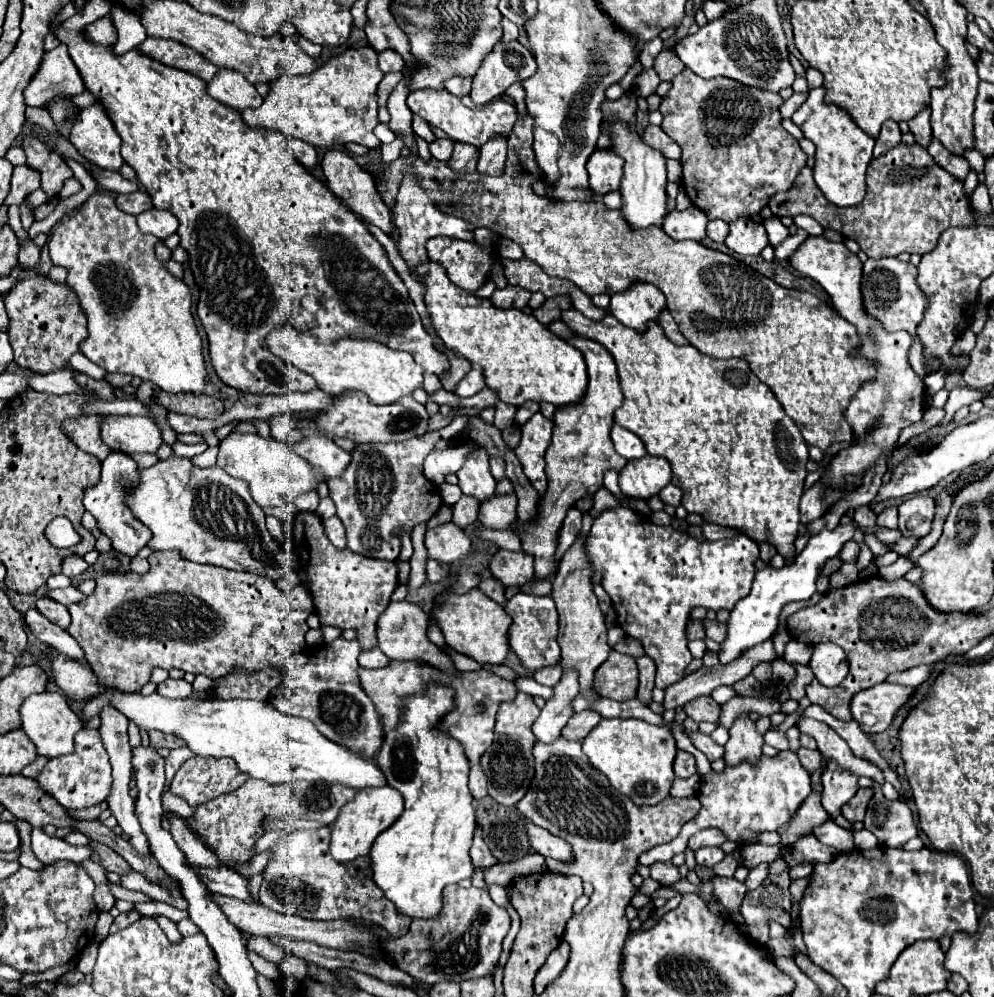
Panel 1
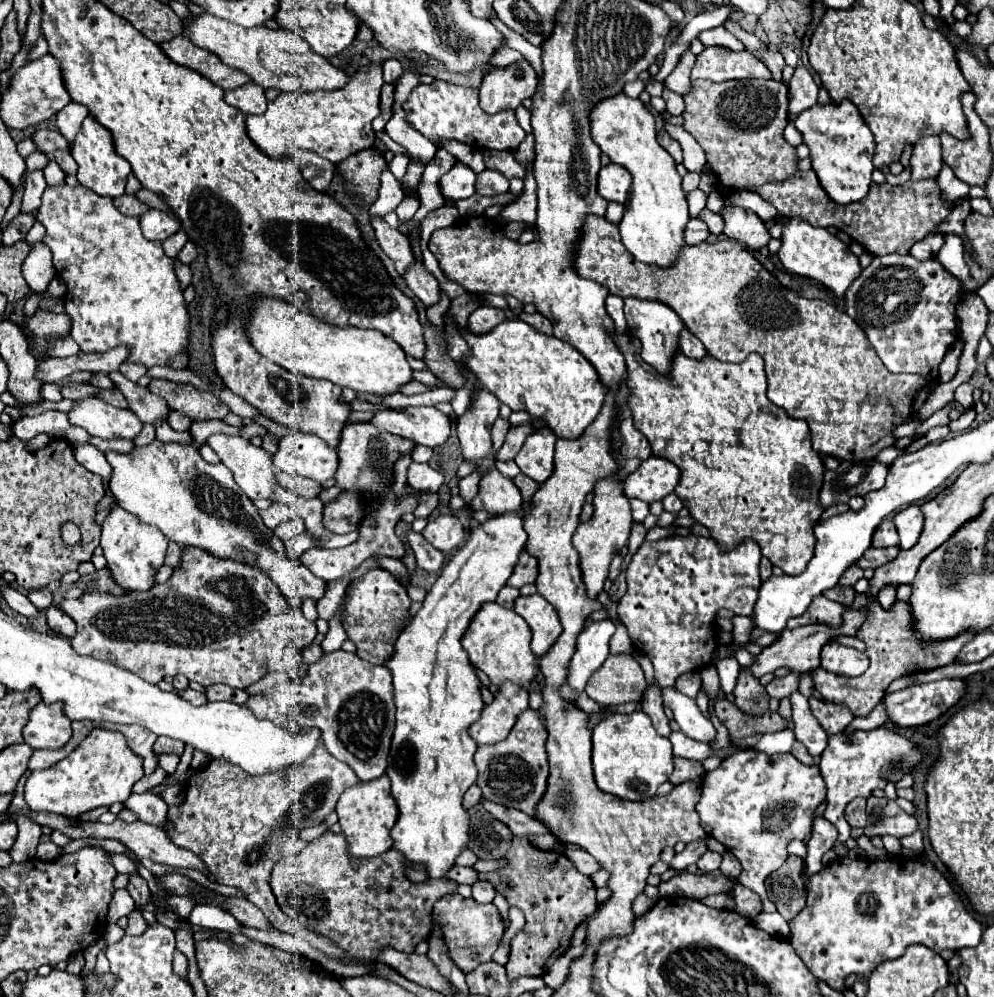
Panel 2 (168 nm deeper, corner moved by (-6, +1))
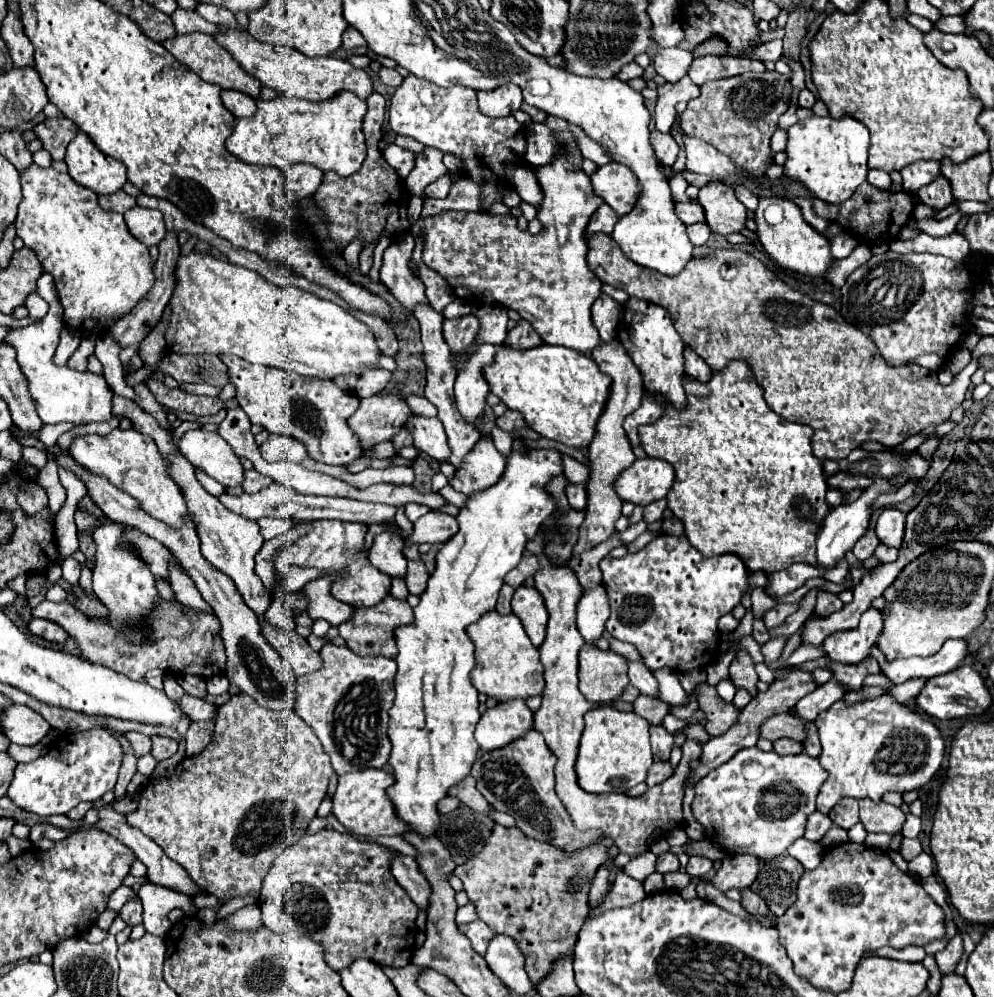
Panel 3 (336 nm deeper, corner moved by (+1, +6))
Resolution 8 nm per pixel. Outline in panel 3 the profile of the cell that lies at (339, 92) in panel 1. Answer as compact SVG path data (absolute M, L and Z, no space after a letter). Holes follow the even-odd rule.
M348 90L324 102L280 94L272 100L258 100L258 112L254 116L236 120L234 132L226 140L226 148L248 164L290 170L298 162L308 162L324 172L334 170L340 176L350 176L366 158L362 134L362 118L366 110L366 100L348 94Z

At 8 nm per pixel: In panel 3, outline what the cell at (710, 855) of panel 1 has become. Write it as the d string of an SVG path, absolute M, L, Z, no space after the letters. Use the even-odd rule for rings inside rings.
M690 856L690 862L686 866L686 872L690 876L702 878L710 868L712 868L712 860L710 858L706 858L706 856Z

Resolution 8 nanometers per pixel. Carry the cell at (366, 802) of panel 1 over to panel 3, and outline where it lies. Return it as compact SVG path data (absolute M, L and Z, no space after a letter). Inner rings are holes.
M360 770L360 772L352 772L352 774L344 774L338 776L338 788L336 794L332 798L332 814L338 818L338 822L350 832L350 834L358 834L358 836L370 836L370 838L378 838L378 836L402 836L406 834L408 826L404 822L400 822L394 814L394 806L388 800L386 788L392 782L394 776L388 770Z

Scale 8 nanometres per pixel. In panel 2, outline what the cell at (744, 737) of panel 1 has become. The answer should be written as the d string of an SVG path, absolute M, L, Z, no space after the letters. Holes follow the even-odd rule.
M749 669L739 671L737 687L733 691L735 705L747 715L763 715L769 709L769 695Z

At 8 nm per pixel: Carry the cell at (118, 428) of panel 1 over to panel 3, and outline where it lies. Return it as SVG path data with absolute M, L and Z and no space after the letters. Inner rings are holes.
M42 274L38 278L38 294L46 302L50 302L48 314L42 320L34 322L34 326L14 328L4 340L12 344L18 352L18 364L30 382L30 392L32 392L32 398L36 400L40 420L44 424L108 422L112 418L112 390L106 384L104 376L98 376L92 372L82 374L82 372L76 372L70 368L58 368L52 364L52 356L60 342L60 332L64 328L64 320L62 320L62 306L54 288L54 278L50 274Z

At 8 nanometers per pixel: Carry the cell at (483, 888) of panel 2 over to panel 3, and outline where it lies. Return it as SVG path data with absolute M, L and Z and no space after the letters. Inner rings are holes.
M468 902L462 908L458 908L458 914L456 914L458 924L468 924L468 922L472 922L476 918L478 918L478 914L476 914L476 906L472 906L472 902Z

